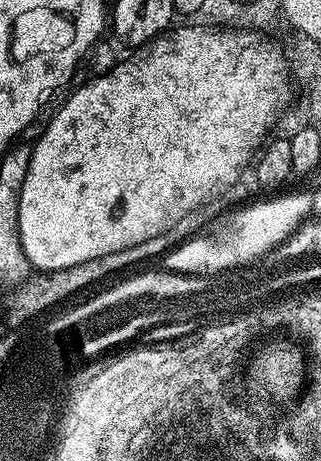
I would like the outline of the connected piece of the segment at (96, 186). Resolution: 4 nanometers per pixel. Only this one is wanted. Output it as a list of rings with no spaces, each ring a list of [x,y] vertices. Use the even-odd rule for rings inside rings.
[[[190,22],[180,24],[180,28],[172,26],[160,36],[154,36],[148,44],[134,49],[130,53],[131,60],[121,61],[104,76],[81,85],[72,96],[68,95],[48,119],[52,120],[40,134],[39,141],[34,141],[29,170],[25,174],[25,186],[19,191],[19,237],[32,269],[39,272],[63,270],[90,259],[113,254],[114,251],[138,246],[151,238],[164,236],[166,224],[175,224],[175,219],[183,216],[186,208],[195,208],[199,200],[209,198],[217,190],[223,189],[223,184],[238,174],[239,163],[247,160],[247,155],[255,154],[264,130],[279,124],[279,115],[287,108],[289,84],[285,66],[279,61],[279,51],[271,48],[267,40],[259,40],[248,32],[206,32],[197,30]]]

